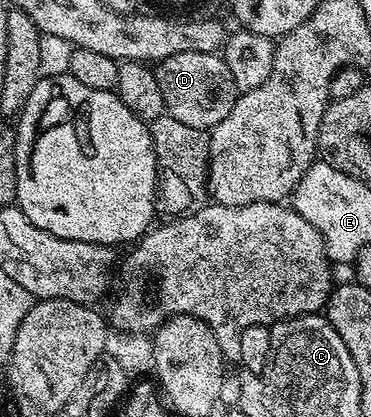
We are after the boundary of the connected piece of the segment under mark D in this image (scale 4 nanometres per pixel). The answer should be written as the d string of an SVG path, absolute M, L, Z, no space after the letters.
M186 51L182 55L170 55L155 66L154 72L162 87L162 99L167 116L186 123L186 127L211 130L234 107L238 90L230 67L226 67L223 56L202 51Z

